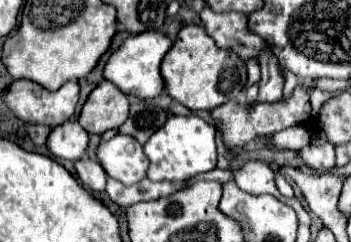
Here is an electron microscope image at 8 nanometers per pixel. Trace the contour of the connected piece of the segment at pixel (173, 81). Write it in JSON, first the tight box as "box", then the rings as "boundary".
{"box":[161,25,247,111],"boundary":[[[185,25],[179,31],[173,47],[163,59],[161,73],[165,79],[165,91],[191,111],[211,111],[227,101],[239,99],[247,85],[247,69],[241,57],[229,49],[217,47],[205,33],[203,25]]]}

